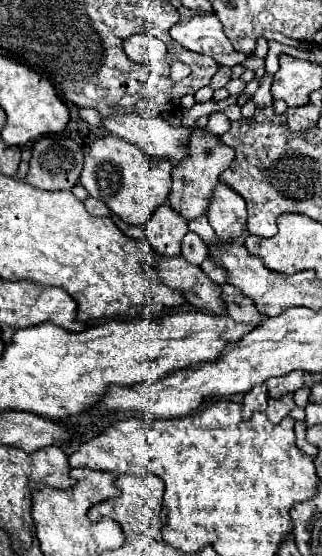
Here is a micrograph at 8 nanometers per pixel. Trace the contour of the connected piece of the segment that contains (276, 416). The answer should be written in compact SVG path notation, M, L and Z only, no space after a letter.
M287 394L287 396L281 396L279 400L269 400L269 406L267 406L267 418L277 424L281 422L285 416L289 416L289 412L295 408L295 402L293 402L293 396Z

